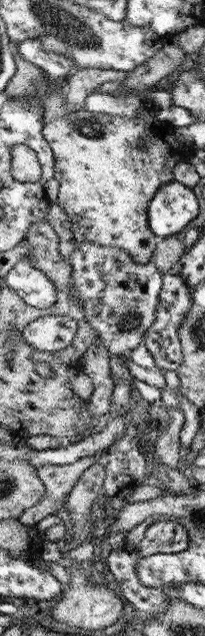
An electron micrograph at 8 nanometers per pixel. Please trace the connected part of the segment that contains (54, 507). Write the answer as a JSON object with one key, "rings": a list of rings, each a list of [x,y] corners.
{"rings":[[[94,455],[84,456],[72,464],[44,464],[37,468],[40,470],[40,478],[48,482],[48,498],[44,498],[40,506],[28,510],[28,514],[24,514],[24,518],[19,518],[18,521],[24,526],[34,528],[47,516],[56,515],[67,501],[67,496],[78,482],[79,476],[94,464]]]}

